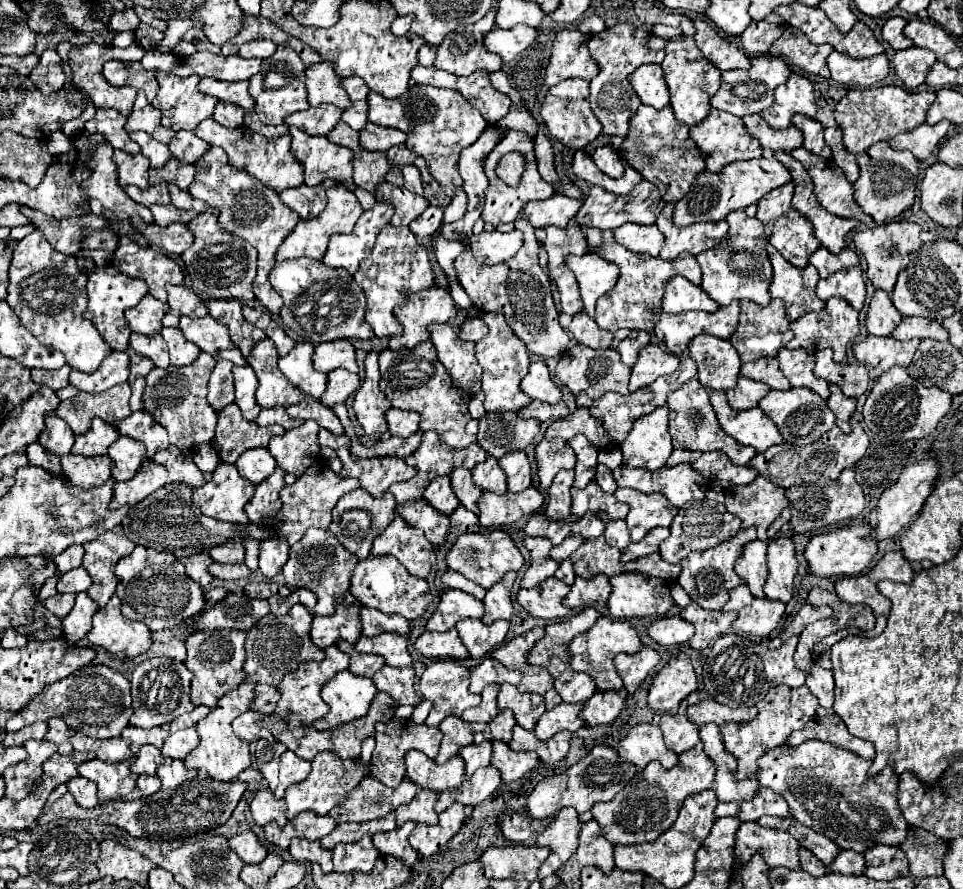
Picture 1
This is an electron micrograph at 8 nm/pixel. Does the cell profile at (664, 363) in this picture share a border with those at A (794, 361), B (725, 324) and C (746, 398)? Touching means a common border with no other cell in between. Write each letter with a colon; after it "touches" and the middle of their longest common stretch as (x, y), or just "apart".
A: apart
B: touches (666, 349)
C: apart

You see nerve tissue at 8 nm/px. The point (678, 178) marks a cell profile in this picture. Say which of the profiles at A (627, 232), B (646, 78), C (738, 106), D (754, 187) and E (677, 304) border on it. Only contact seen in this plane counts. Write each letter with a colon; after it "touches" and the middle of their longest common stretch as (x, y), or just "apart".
A: apart
B: touches (654, 106)
C: apart
D: touches (691, 184)
E: apart

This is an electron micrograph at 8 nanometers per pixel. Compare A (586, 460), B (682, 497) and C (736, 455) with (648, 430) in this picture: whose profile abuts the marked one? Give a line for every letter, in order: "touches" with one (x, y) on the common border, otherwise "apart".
A: apart
B: touches (643, 468)
C: touches (668, 427)

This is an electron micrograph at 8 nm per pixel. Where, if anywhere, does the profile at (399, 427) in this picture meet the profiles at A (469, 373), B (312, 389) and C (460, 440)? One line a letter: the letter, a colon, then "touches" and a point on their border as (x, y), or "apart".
A: apart
B: apart
C: touches (410, 410)

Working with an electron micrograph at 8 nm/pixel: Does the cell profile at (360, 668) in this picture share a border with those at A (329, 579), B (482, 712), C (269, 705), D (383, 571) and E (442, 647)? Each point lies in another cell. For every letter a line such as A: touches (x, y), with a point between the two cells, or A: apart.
A: apart
B: apart
C: apart
D: apart
E: apart

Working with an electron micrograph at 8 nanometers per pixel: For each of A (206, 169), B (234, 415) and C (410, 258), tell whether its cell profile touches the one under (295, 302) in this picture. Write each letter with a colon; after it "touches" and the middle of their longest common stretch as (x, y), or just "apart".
A: touches (274, 288)
B: apart
C: touches (365, 305)

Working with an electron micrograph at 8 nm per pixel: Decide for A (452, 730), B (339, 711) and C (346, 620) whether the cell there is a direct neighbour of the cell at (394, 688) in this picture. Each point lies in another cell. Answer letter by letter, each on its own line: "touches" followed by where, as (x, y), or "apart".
A: apart
B: touches (374, 684)
C: apart

